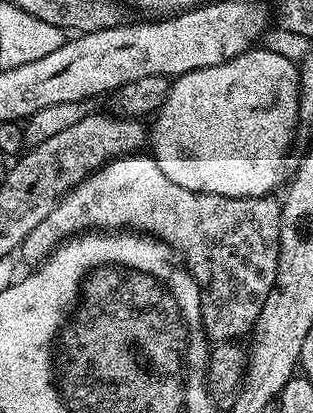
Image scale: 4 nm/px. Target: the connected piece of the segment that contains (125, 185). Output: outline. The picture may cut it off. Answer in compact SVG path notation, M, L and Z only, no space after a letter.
M135 154L133 156L121 156L118 160L110 160L103 168L95 170L88 178L84 178L84 182L77 184L69 194L62 197L58 205L52 210L52 214L48 214L48 218L44 218L44 222L40 222L40 226L36 226L36 230L32 230L32 234L28 234L28 238L21 246L20 256L23 256L26 260L34 260L33 262L45 261L46 257L51 255L63 240L71 239L74 235L81 234L87 230L133 230L139 234L153 236L165 242L166 245L174 249L175 253L180 254L186 269L191 272L195 282L201 288L202 325L207 337L214 342L234 342L239 339L237 336L242 336L245 332L247 335L253 329L256 318L260 314L260 310L276 282L278 255L280 254L280 214L282 213L282 205L277 199L274 199L273 195L257 196L256 198L224 198L220 194L204 194L203 192L184 190L184 186L176 186L176 182L172 182L162 173L160 166L156 166L153 155Z

